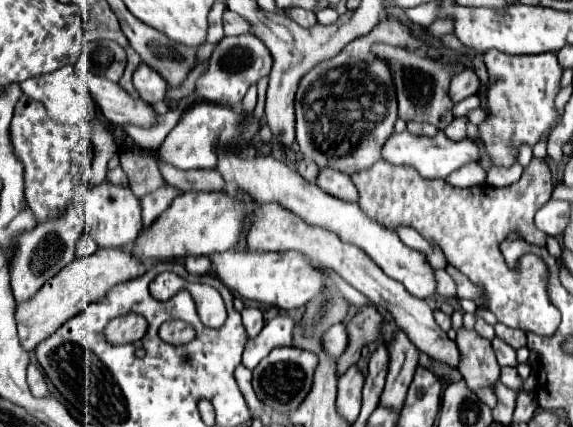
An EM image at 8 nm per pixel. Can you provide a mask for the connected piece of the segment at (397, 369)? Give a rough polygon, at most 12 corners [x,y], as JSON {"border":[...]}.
{"border":[[403,335],[389,343],[389,375],[379,405],[401,411],[419,365]]}

